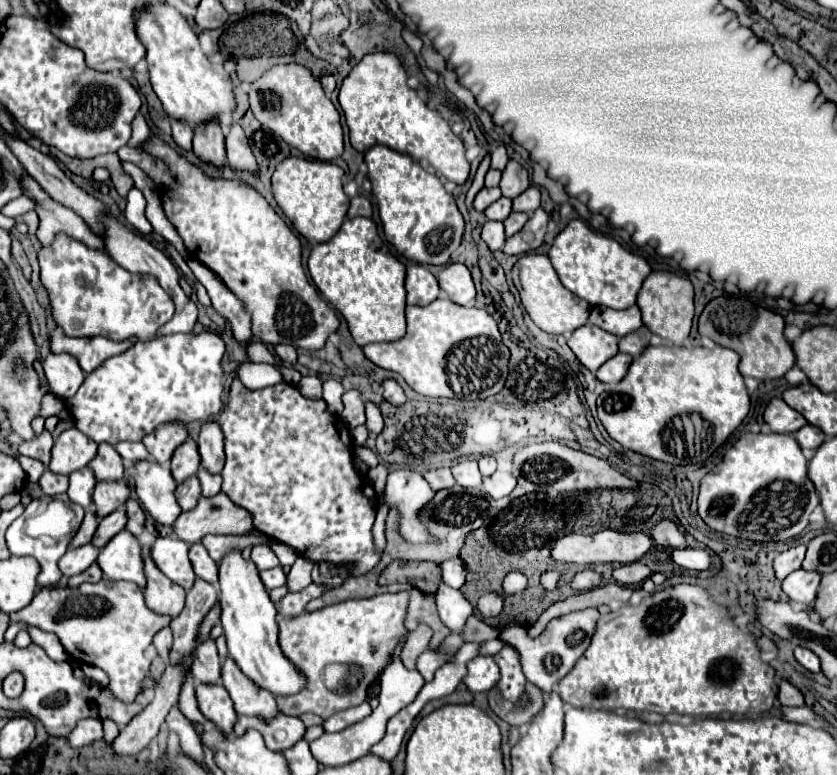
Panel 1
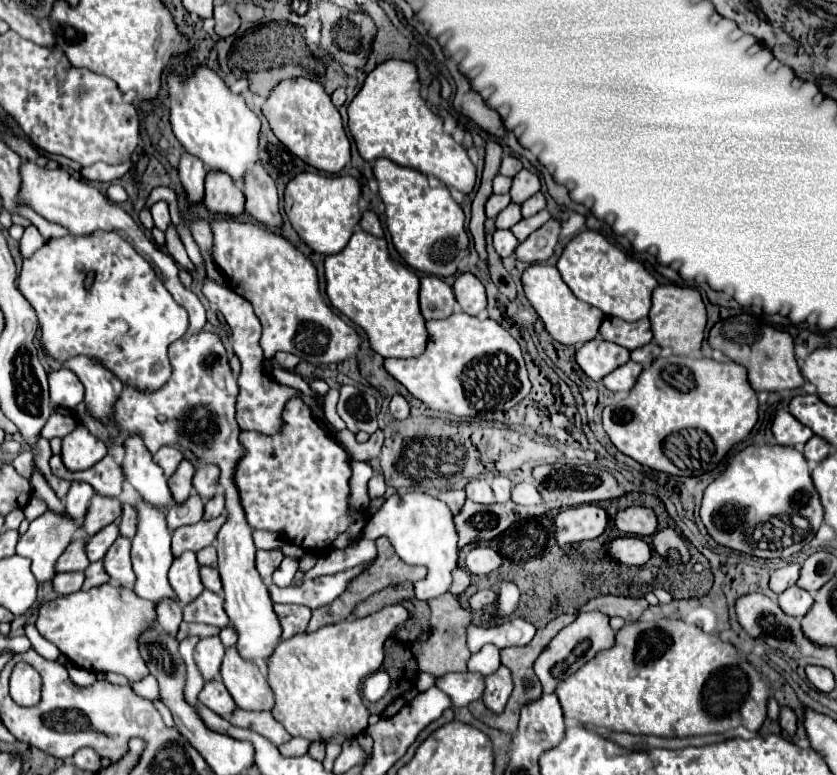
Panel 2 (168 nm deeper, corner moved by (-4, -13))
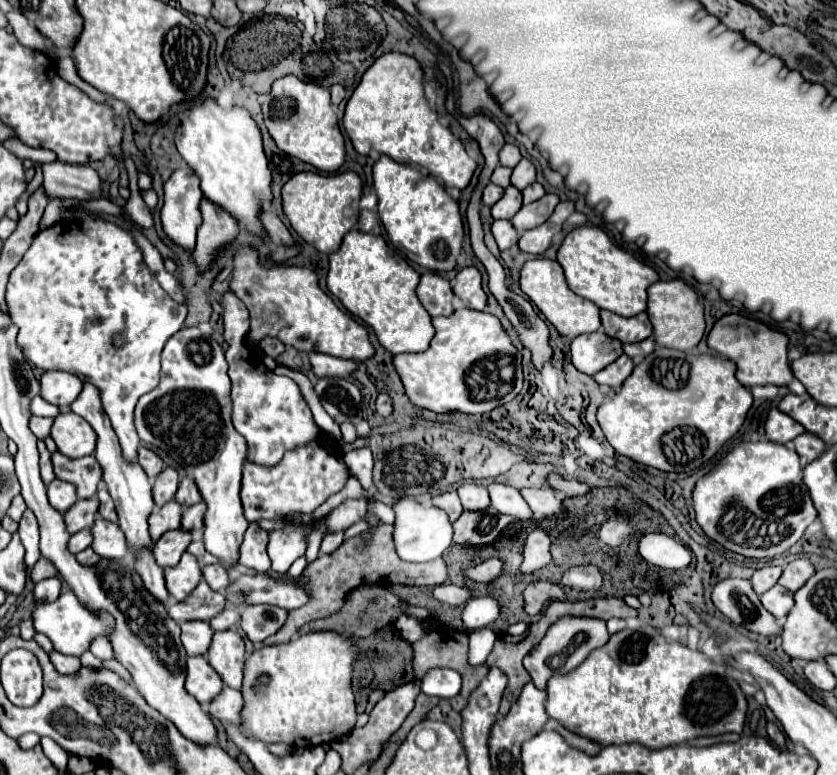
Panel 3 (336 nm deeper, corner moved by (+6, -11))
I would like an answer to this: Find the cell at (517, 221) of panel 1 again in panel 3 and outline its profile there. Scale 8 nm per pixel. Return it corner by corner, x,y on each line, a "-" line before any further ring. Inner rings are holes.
546,194
540,200
522,206
520,212
514,214
512,224
516,226
518,232
526,232
526,230
530,230
534,226
540,226
550,218
550,214
554,212
558,202
560,202
558,194

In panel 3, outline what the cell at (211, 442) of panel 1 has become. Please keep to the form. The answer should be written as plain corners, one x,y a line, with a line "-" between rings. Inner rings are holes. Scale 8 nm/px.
186,476
186,478
180,480
180,486
178,486
178,492
176,492
174,500
176,500
182,508
188,508
188,506
198,504
198,502
202,500
202,496
200,496
194,480
190,480
190,478

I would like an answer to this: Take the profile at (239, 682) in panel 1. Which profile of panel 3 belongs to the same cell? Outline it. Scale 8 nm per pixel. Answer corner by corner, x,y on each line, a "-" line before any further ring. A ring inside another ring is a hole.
234,630
214,632
210,650
206,652
208,664
222,676
224,684
240,690
244,666
244,640

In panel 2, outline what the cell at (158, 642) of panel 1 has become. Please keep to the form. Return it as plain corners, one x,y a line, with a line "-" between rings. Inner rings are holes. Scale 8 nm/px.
168,600
168,602
160,602
160,604
156,606
156,612
158,612
158,624
160,624
160,628
162,628
168,636
176,638
178,626
180,626
180,622
182,622
182,606
180,606
178,602

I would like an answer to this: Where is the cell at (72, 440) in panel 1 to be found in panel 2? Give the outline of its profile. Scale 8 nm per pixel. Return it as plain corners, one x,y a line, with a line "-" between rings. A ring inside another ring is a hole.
78,426
72,434
62,440
62,462
68,470
80,472
88,470
108,454
108,448
102,440
94,438
84,426

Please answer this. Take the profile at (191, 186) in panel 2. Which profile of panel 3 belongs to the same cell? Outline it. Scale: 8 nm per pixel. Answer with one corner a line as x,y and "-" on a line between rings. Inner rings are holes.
188,166
178,168
168,182
164,182
164,206
162,206
162,226
168,238
182,246
186,252
194,252
196,248
196,232
198,226
202,224
200,216
200,202
202,202
202,190
200,190
200,180
194,176
194,172

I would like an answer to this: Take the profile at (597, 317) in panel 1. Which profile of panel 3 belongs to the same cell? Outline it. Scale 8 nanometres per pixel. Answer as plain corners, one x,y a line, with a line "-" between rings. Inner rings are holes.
602,310
600,318
602,318
604,332
612,338
618,338
624,344
626,342
642,342
644,338
648,338
652,334
652,324
650,324
646,312
632,316
632,318
624,318
610,310

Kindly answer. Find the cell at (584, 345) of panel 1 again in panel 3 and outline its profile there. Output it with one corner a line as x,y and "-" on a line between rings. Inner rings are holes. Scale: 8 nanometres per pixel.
602,330
580,334
572,340
572,364
584,374
596,374
622,354
622,342
606,336

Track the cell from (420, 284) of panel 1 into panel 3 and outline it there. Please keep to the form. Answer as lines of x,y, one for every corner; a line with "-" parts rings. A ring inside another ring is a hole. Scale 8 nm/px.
434,272
422,274
418,284
418,298
422,306
430,312
430,316
450,316
454,312
452,286
440,274

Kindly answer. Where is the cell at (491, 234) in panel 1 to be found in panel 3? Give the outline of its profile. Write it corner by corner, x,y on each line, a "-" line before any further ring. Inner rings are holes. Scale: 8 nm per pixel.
494,220
492,234
500,246
500,250
508,250
520,240
520,232
510,224
510,220

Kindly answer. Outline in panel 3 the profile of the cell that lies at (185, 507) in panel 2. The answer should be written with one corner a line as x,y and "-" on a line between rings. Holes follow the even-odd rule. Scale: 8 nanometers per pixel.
168,502
164,504
158,512
152,512
148,518
150,524
150,538
156,542
164,532
180,528
180,518
182,518
182,508
178,502

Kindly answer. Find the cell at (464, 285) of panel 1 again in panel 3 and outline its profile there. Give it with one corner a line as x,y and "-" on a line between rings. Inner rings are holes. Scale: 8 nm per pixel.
470,266
458,272
454,280
454,294
464,302
466,308
484,310
486,308
486,294
482,290
482,274
478,268

